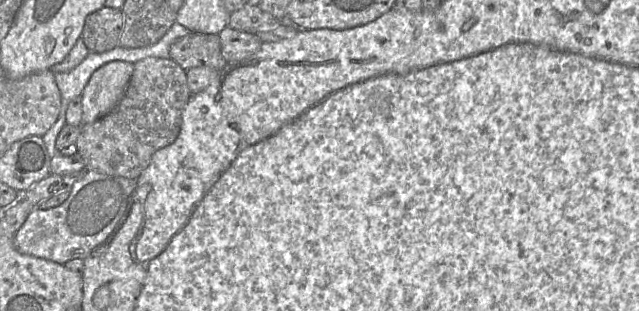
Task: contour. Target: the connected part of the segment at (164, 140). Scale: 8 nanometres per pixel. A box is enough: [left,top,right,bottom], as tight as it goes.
[77,57,190,180]

